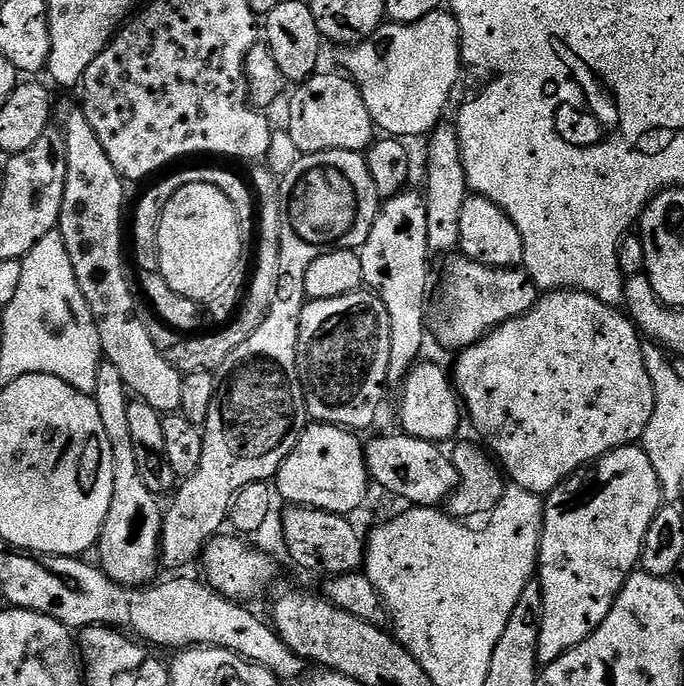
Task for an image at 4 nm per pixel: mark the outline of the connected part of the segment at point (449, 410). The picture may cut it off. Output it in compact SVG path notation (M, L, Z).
M417 363L410 369L408 376L404 379L400 392L400 424L403 435L413 436L419 440L425 440L431 444L447 445L447 440L457 439L456 431L460 428L460 416L462 420L462 404L458 399L458 393L453 381L436 364Z

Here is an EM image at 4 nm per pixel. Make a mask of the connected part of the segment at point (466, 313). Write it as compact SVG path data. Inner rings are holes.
M460 254L444 268L444 317L434 324L434 340L444 348L456 348L463 350L474 346L486 334L490 334L498 326L506 321L513 320L519 316L525 316L540 299L542 292L536 283L530 278L530 274L519 268L495 268L494 266L482 266L478 262L469 260L467 256Z

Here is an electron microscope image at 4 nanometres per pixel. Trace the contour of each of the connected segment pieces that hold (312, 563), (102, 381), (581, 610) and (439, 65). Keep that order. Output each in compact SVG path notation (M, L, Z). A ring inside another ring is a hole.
M285 507L282 531L288 547L287 559L308 572L325 572L328 578L357 571L364 563L366 544L350 521L348 516L337 516L335 512L323 512L317 508Z
M101 363L98 382L94 382L94 390L90 395L98 406L98 414L102 414L102 426L106 426L106 438L110 438L114 454L114 498L100 531L98 564L114 583L123 584L125 588L139 589L141 586L151 585L157 579L162 504L160 508L156 501L159 500L157 493L148 489L146 482L142 482L138 474L134 442L130 442L130 422L126 419L130 393L122 382L122 373L112 364Z
M627 444L625 448L612 449L591 466L579 468L574 475L563 480L553 492L548 493L544 500L544 521L540 535L540 558L538 561L538 583L542 594L542 606L544 607L542 610L542 630L538 634L538 658L541 665L552 664L563 652L569 652L571 648L581 644L594 630L598 630L598 626L602 626L602 622L606 618L606 614L610 614L622 586L628 581L628 577L637 571L642 546L646 542L646 530L650 530L650 522L654 522L654 514L658 514L661 507L662 493L658 474L654 474L654 462L650 462L650 458L644 453L643 447L636 444Z
M437 10L418 18L418 22L393 24L385 22L376 29L374 39L353 44L344 56L343 71L360 87L362 98L372 115L372 123L392 138L427 137L444 119L448 99L460 80L460 27L451 11Z

